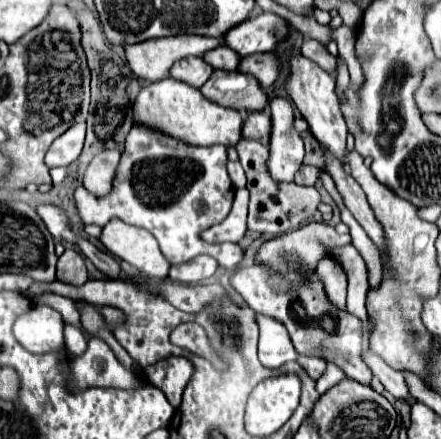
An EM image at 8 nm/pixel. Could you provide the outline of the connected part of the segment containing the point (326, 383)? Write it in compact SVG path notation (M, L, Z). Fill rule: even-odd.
M328 364L328 368L326 368L326 372L318 378L318 382L316 382L316 390L318 390L318 394L322 394L322 392L328 392L332 386L336 386L340 380L344 380L346 376L344 376L344 370L340 370L336 364Z

